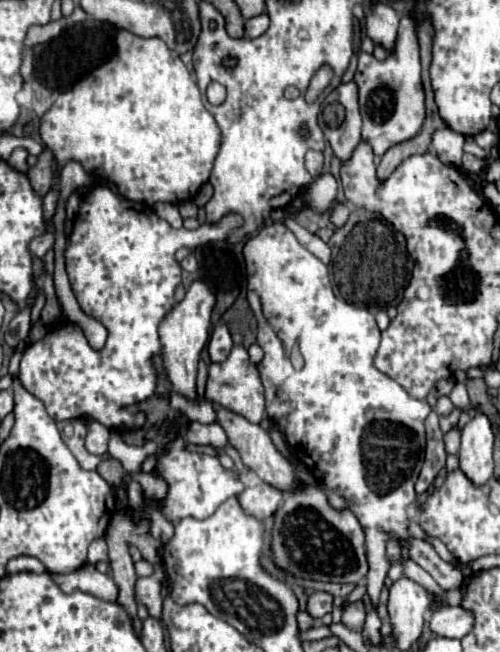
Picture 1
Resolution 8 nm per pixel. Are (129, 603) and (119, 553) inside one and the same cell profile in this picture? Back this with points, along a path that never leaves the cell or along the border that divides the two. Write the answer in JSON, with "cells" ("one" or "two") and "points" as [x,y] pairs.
{"cells":"one","points":[[120,578]]}

